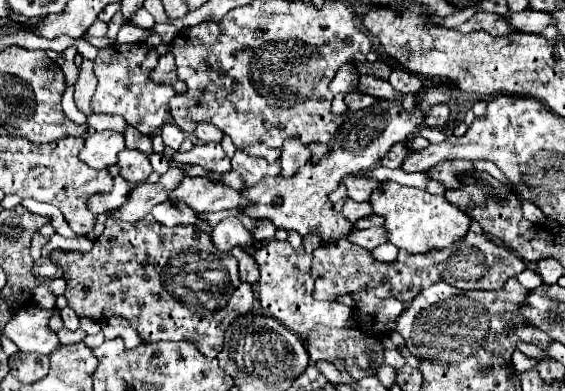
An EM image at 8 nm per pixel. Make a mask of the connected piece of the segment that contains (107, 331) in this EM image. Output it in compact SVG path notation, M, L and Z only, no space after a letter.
M112 316L108 320L102 320L102 334L104 338L116 338L120 336L126 344L126 348L136 348L138 344L142 344L138 332L128 324L128 320L124 318L118 318L118 316Z

